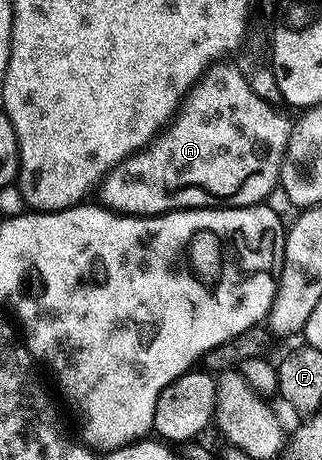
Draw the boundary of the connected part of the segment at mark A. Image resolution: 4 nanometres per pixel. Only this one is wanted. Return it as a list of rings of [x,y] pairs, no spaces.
[[[219,60],[204,71],[201,78],[191,86],[186,97],[182,99],[178,111],[170,119],[168,125],[145,148],[131,154],[114,167],[100,183],[102,190],[101,205],[107,210],[113,210],[123,216],[153,216],[168,214],[172,210],[204,210],[207,208],[229,208],[232,206],[256,206],[267,201],[275,186],[279,185],[282,177],[282,163],[286,161],[286,149],[290,143],[291,119],[286,119],[271,103],[265,102],[256,92],[252,92],[250,79],[238,66],[233,66],[230,60]]]

